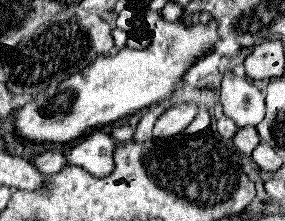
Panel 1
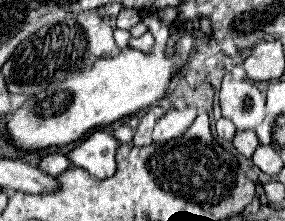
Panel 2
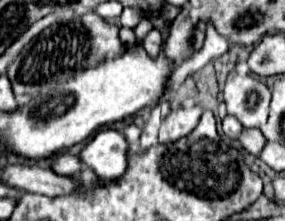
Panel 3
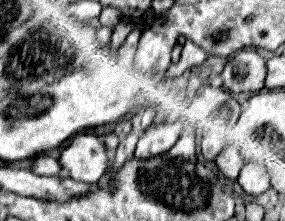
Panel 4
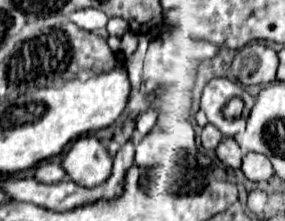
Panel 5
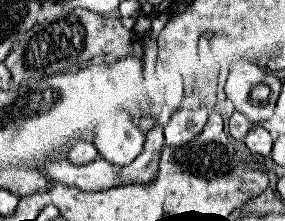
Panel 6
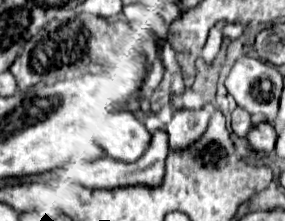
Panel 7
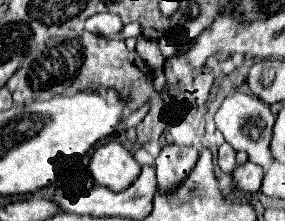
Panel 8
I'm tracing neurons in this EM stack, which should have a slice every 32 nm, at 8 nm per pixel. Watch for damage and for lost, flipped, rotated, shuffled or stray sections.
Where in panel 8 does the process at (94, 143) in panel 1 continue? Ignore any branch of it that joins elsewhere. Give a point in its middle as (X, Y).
(113, 166)

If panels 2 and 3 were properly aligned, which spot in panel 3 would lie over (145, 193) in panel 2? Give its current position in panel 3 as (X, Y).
(153, 190)

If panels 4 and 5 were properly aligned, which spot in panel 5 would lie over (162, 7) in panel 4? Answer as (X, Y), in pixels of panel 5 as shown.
(171, 16)

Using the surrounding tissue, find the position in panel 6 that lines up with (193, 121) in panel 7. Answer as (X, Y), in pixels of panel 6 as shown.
(190, 126)

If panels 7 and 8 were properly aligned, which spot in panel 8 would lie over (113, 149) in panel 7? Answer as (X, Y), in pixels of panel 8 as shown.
(100, 178)

